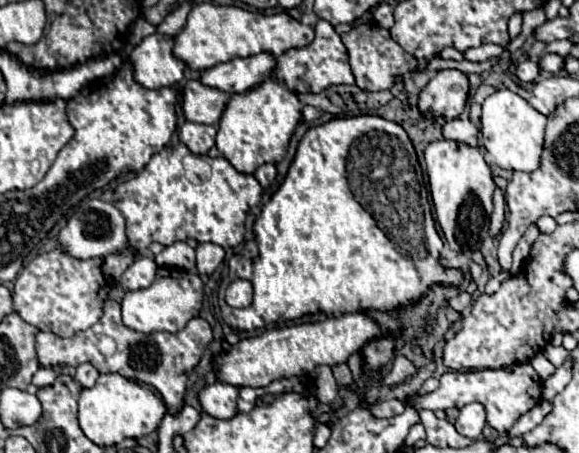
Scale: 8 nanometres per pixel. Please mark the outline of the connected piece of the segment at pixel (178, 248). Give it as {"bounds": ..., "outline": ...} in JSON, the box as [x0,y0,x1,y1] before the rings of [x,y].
{"bounds":[155,242,195,270],"outline":[[[175,242],[155,256],[157,266],[177,266],[183,270],[195,268],[195,250],[187,242]]]}

